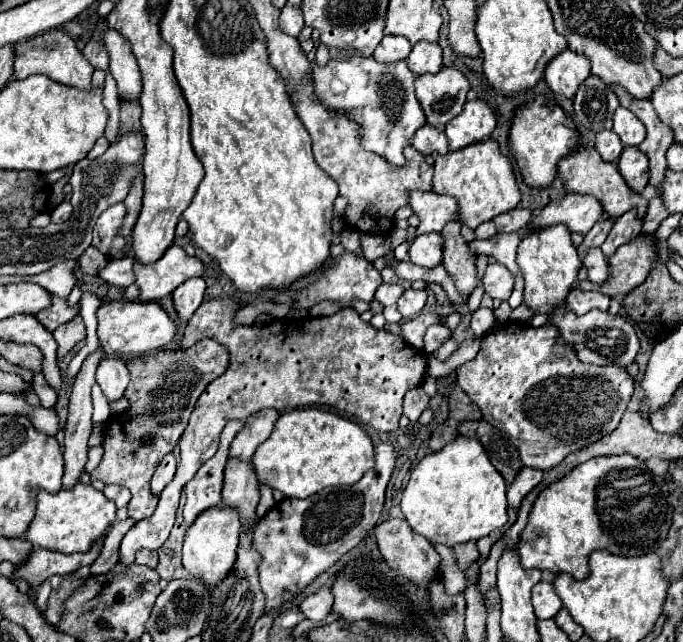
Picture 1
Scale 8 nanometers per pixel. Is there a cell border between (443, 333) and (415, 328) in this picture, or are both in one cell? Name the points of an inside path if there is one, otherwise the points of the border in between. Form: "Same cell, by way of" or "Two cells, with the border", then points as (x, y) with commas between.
Two cells, with the border (424, 349), (424, 337), (426, 331), (430, 329), (431, 326), (440, 324)

